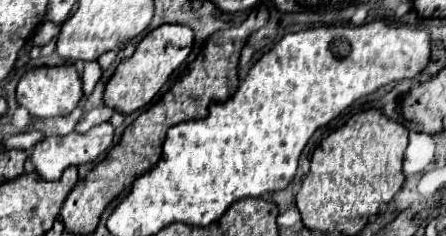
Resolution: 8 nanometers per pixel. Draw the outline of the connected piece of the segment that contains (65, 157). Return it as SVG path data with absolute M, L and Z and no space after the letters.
M104 122L104 124L88 130L86 134L70 132L66 136L46 136L42 142L38 142L34 146L34 152L30 156L32 168L38 174L38 178L42 178L42 180L58 180L68 166L80 166L86 162L94 162L100 154L110 150L112 134L114 134L114 128L108 122Z

